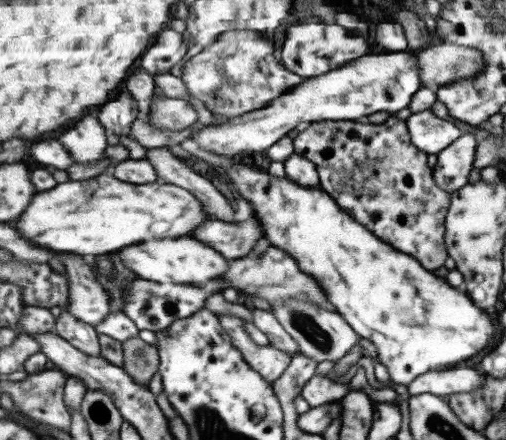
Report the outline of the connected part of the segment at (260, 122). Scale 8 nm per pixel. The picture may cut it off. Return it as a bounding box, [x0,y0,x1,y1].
[190,51,421,159]

